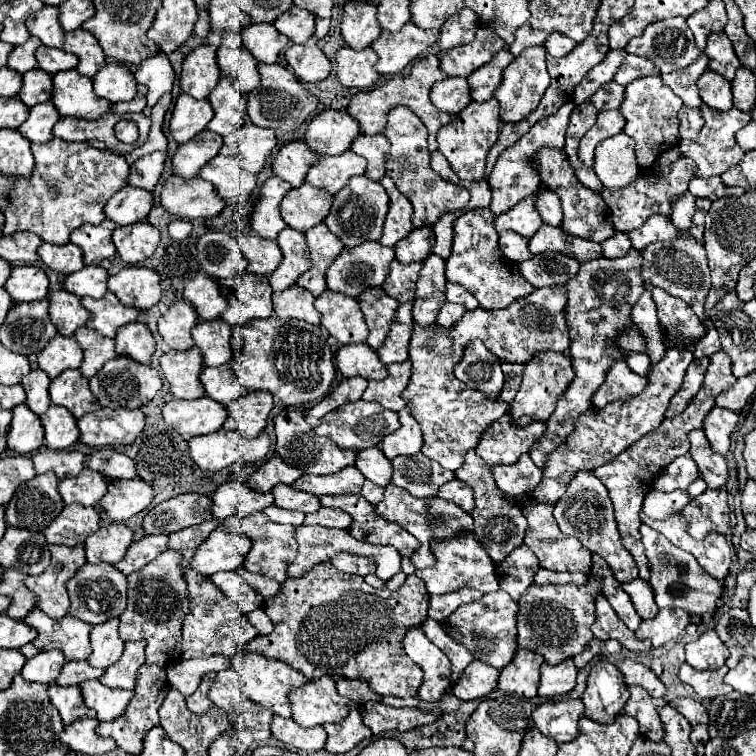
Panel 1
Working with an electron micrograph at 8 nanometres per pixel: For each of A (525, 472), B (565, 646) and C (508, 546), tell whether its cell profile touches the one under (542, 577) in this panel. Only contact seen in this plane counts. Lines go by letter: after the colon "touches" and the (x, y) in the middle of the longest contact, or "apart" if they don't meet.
A: apart
B: touches (562, 584)
C: apart

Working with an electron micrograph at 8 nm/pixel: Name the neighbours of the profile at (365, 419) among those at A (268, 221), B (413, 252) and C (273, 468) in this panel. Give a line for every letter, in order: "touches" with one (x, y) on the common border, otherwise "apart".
A: apart
B: apart
C: apart

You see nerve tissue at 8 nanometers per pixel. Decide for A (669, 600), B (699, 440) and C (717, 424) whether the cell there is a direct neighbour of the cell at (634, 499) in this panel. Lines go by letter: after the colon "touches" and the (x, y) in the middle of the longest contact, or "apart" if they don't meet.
A: touches (644, 552)
B: touches (688, 438)
C: touches (705, 416)

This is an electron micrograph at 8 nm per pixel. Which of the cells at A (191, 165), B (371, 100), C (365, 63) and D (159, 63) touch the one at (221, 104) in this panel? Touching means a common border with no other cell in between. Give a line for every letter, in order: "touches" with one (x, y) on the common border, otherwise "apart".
A: touches (214, 132)
B: apart
C: apart
D: apart

